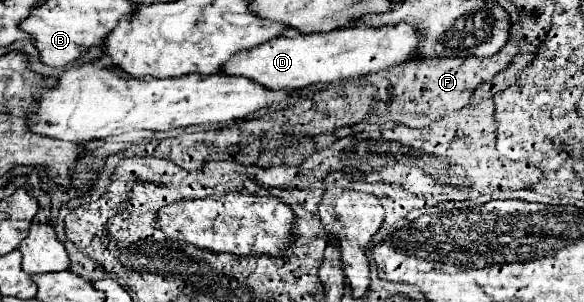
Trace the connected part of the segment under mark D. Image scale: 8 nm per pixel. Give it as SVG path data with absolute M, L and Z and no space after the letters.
M409 24L383 28L345 28L323 34L297 34L291 38L273 38L251 50L237 52L223 64L221 74L245 76L269 90L297 90L309 84L331 84L335 80L357 78L371 72L403 64L413 58L419 32Z

